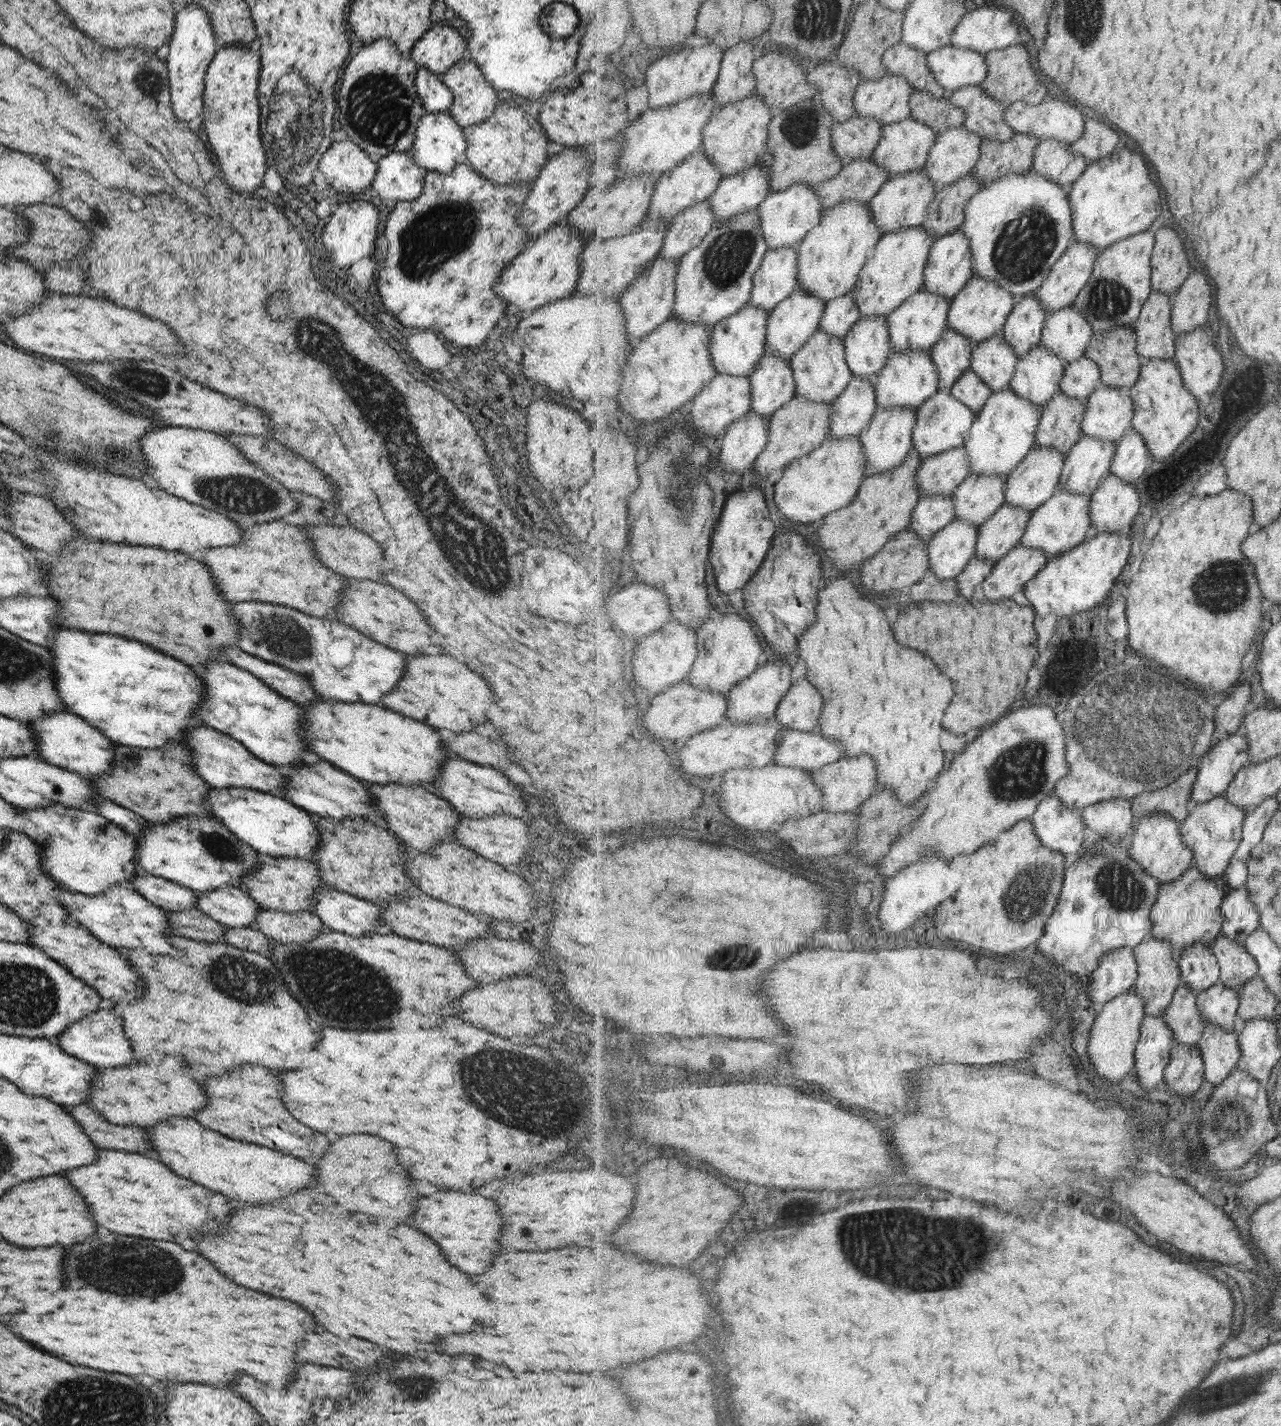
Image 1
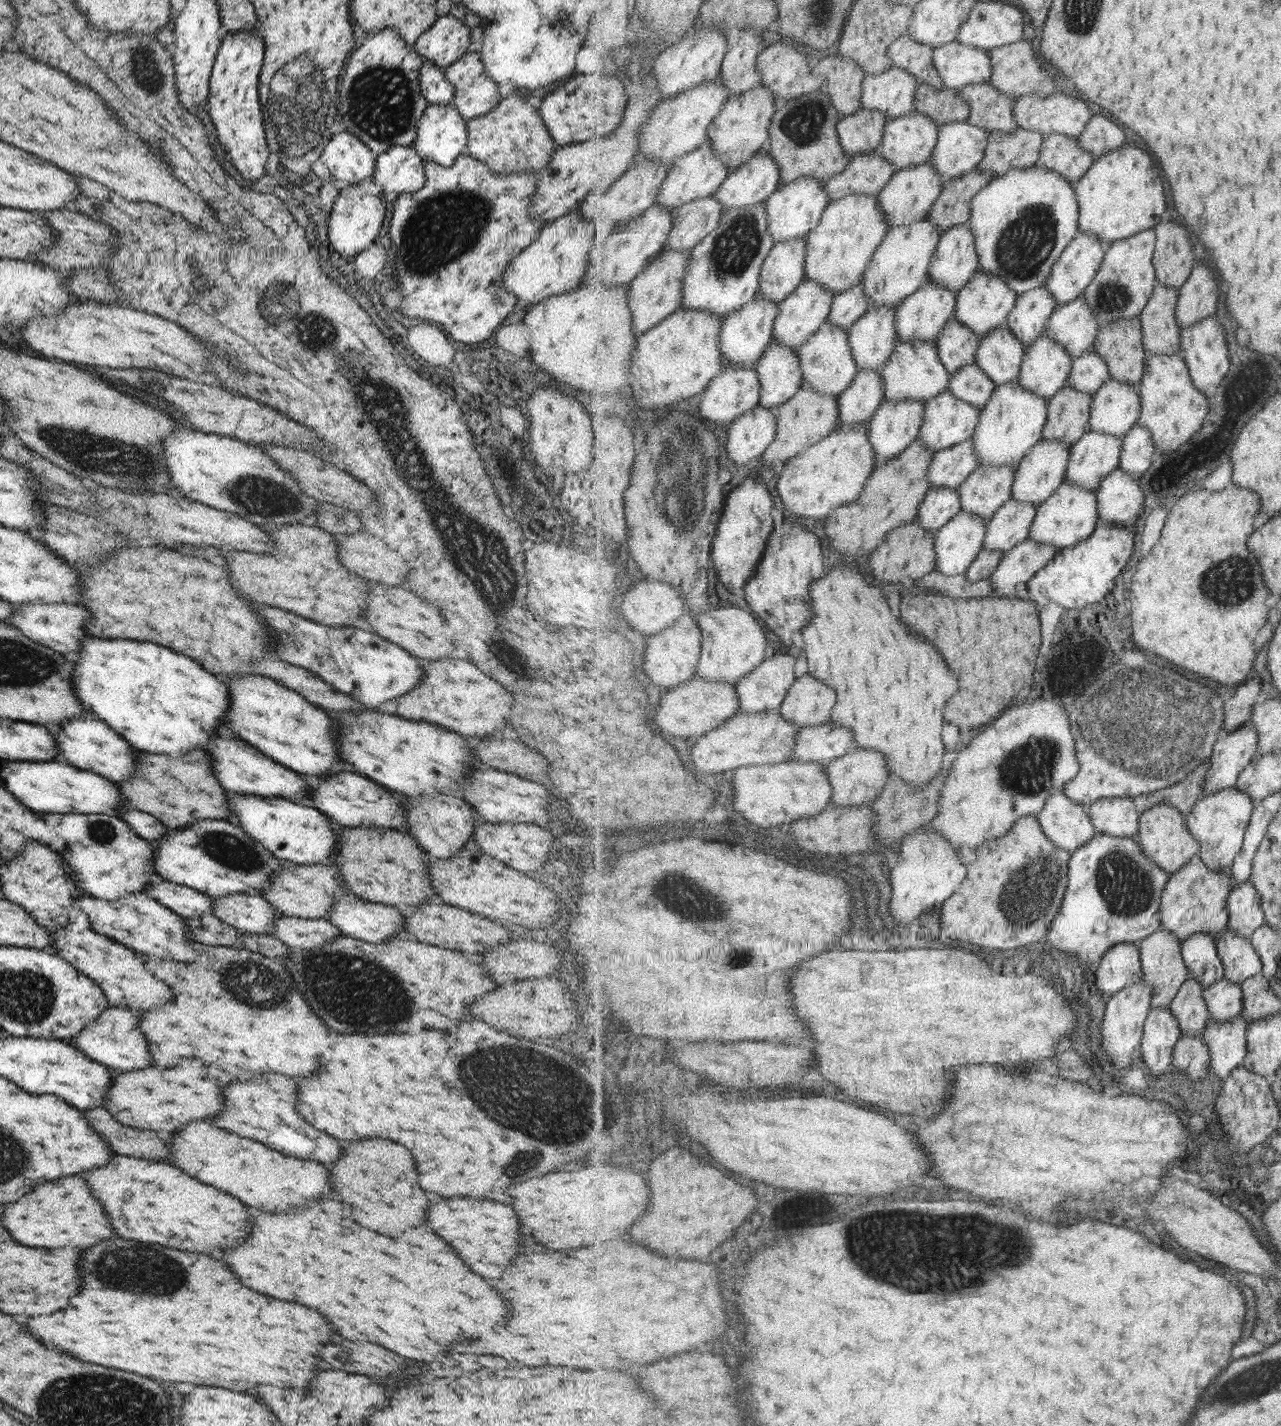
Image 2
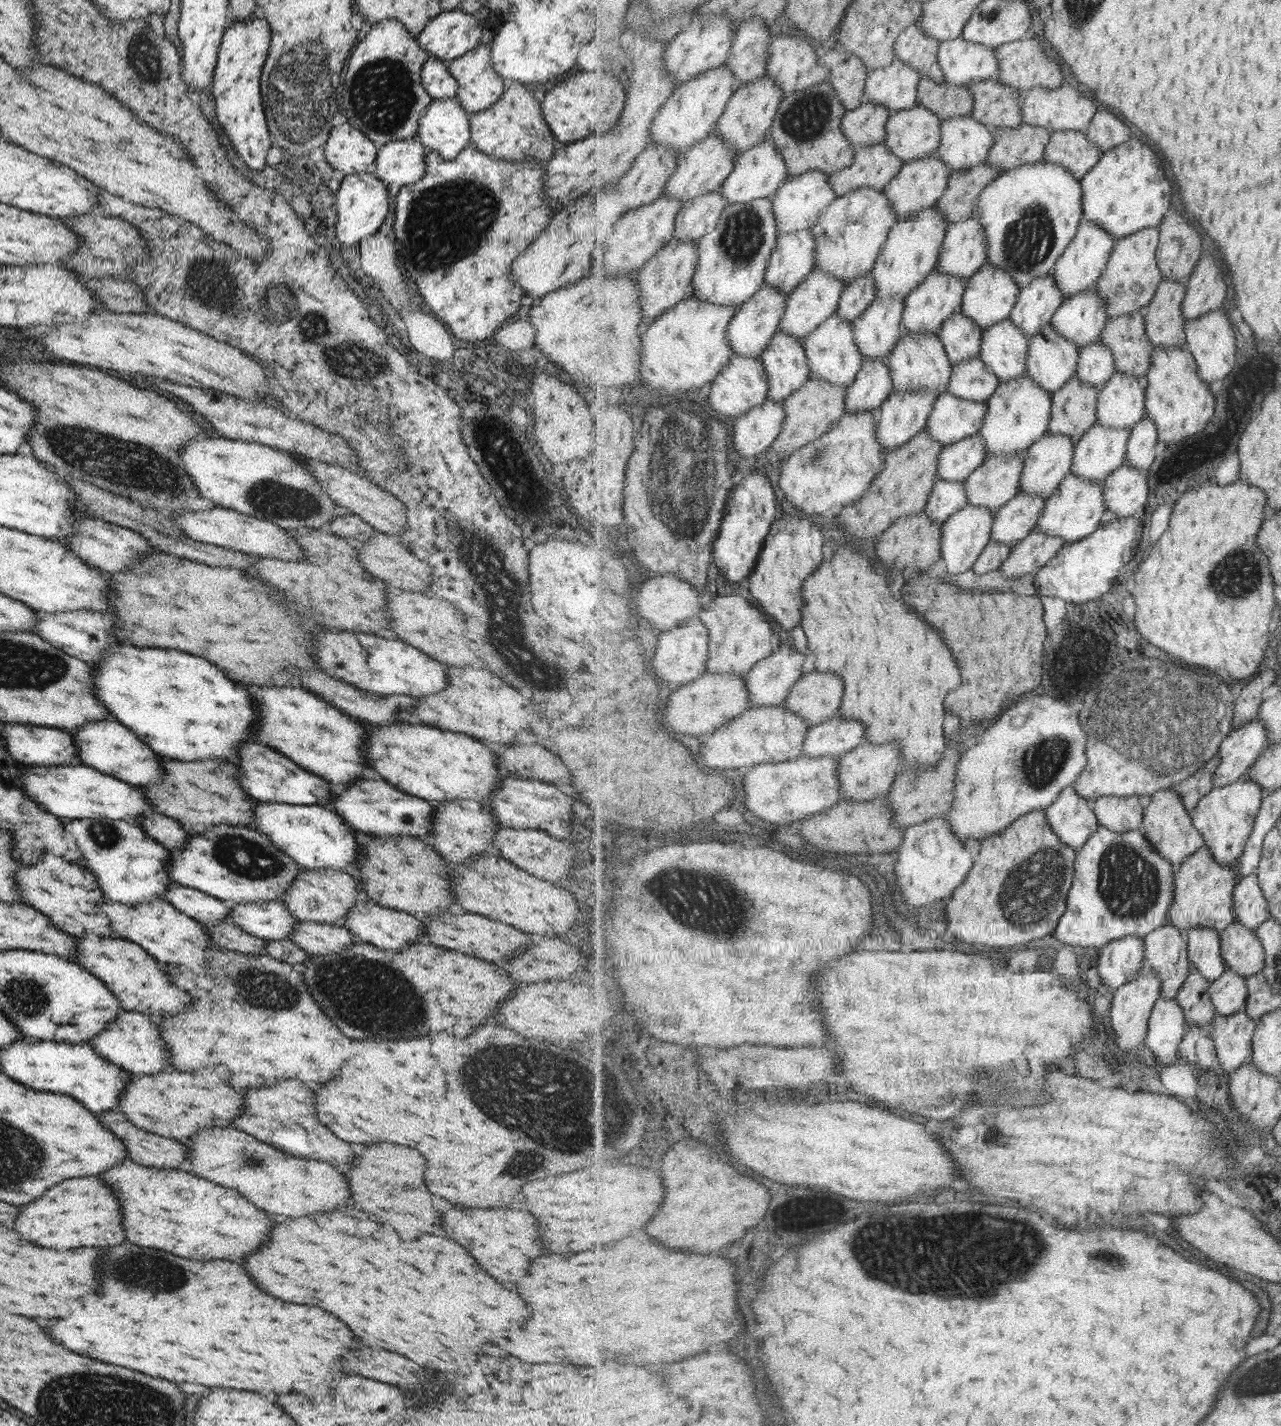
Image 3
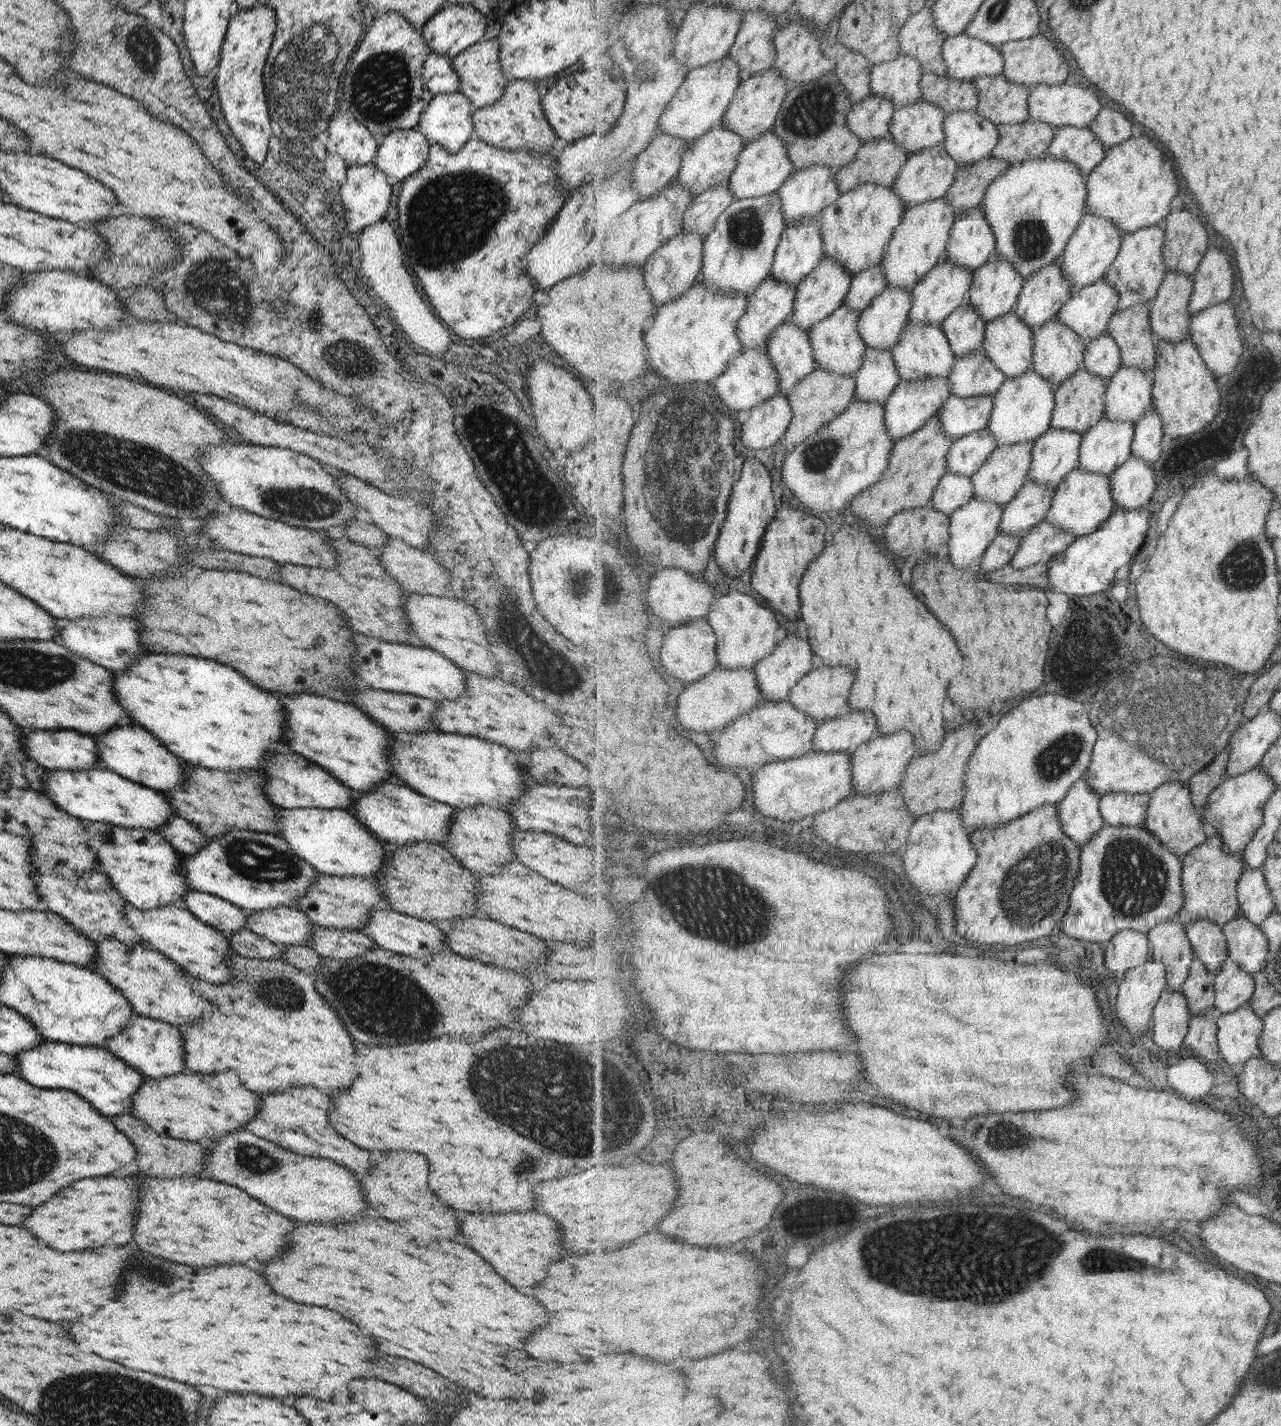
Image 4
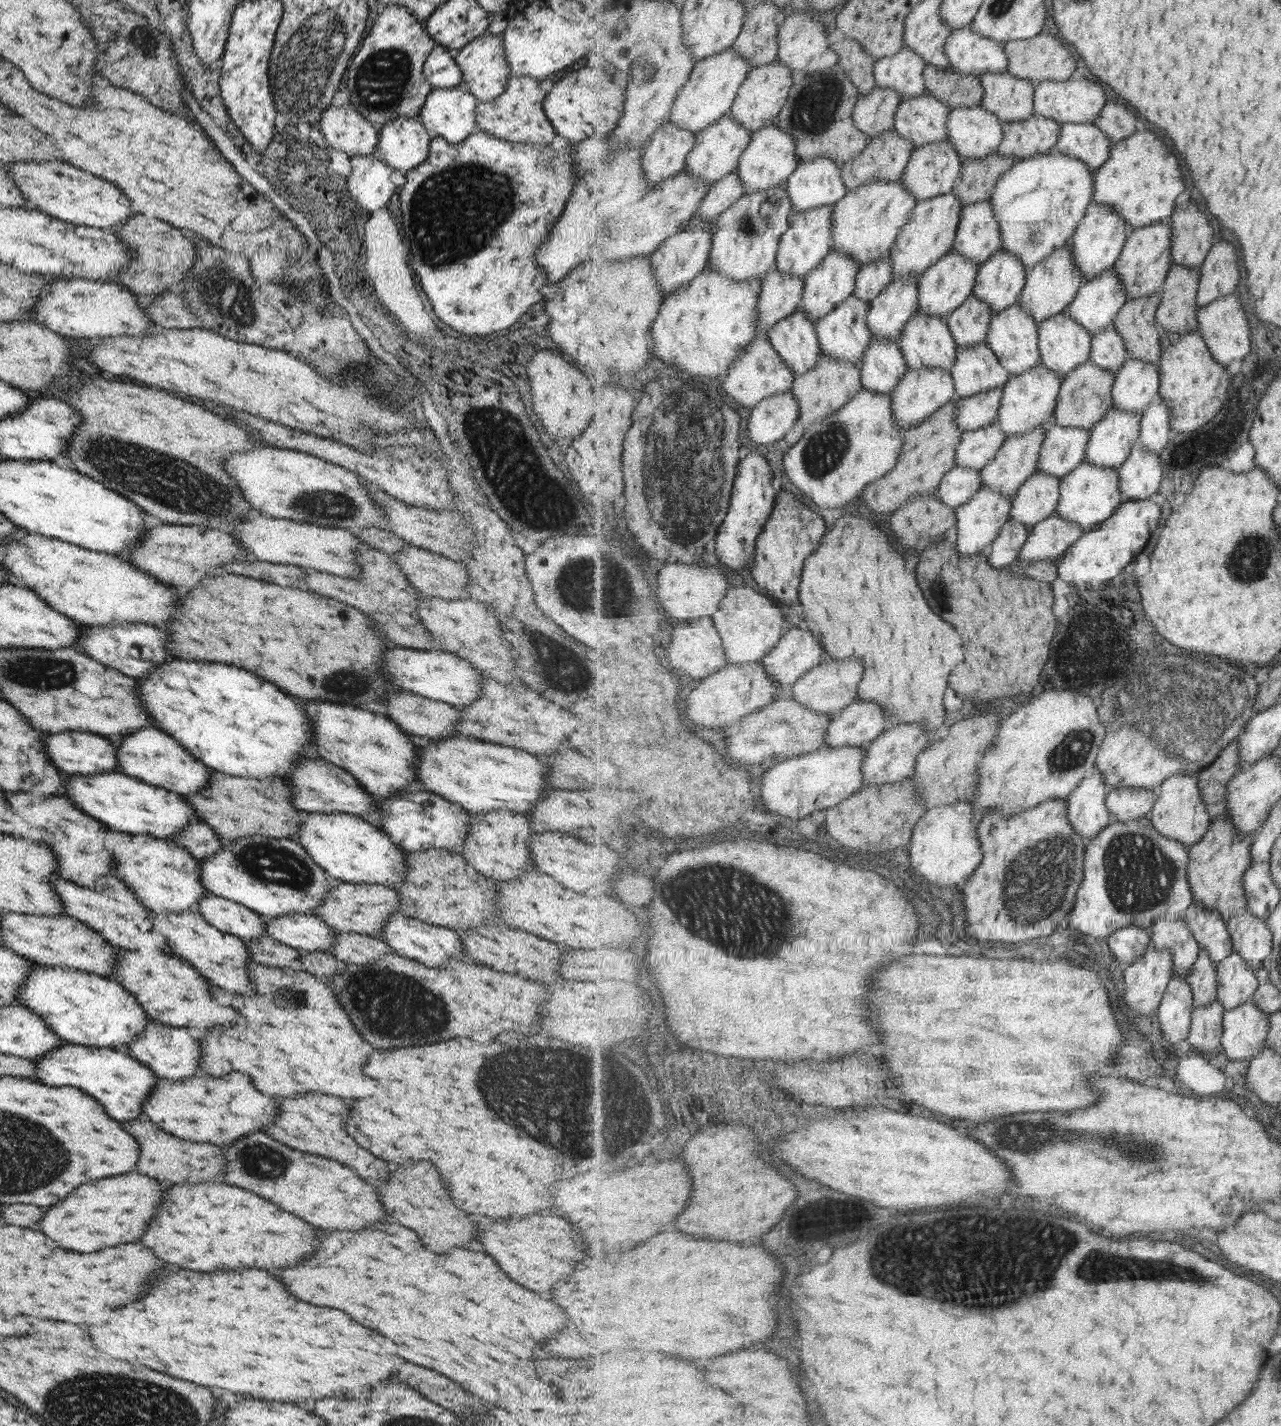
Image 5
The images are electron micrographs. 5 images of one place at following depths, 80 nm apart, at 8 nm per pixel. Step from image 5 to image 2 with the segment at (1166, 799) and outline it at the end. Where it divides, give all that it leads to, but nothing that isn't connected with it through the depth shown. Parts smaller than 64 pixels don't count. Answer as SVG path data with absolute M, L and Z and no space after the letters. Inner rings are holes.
M1157 803L1140 815L1139 834L1136 839L1140 842L1145 854L1150 856L1159 868L1163 868L1170 878L1173 873L1179 872L1201 852L1201 843L1188 827L1185 814L1169 803Z

